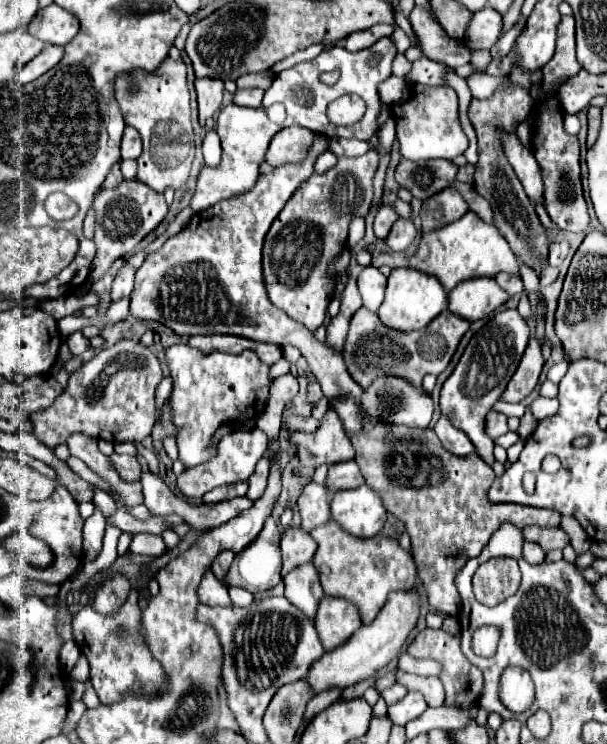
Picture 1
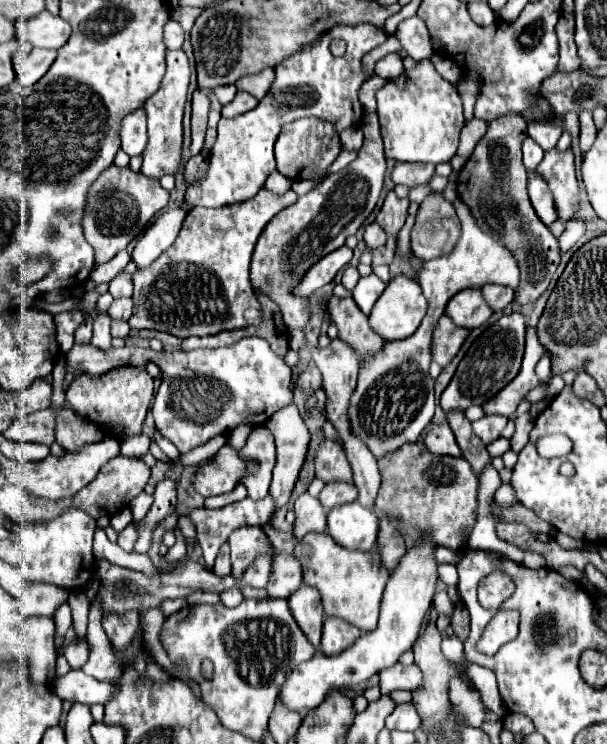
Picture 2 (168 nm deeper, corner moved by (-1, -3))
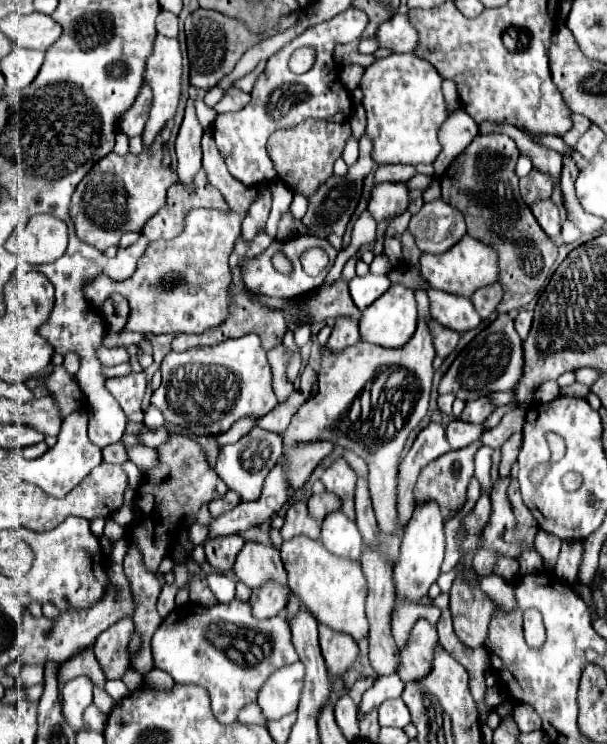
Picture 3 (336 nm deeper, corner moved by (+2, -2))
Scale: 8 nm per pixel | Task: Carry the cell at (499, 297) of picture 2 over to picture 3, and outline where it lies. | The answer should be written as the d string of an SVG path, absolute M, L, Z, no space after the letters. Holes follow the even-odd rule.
M493 283L493 285L487 285L487 287L481 287L473 293L471 301L477 309L477 313L487 319L499 305L499 301L503 299L503 287L499 283Z

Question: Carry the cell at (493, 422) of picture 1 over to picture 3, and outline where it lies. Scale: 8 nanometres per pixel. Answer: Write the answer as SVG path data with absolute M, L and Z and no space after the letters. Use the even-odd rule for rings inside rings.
M451 421L447 425L447 441L451 443L453 449L463 449L471 443L475 443L477 439L481 439L481 435L487 431L487 427L483 423L475 425L475 423L467 423L467 421Z

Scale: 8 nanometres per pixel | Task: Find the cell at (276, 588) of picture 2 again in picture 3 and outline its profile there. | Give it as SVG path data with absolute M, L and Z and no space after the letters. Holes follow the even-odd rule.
M267 581L257 591L253 589L253 595L249 599L249 603L253 607L253 615L257 615L257 619L267 619L267 617L279 615L289 603L289 591L291 591L289 587L275 583L275 581Z

